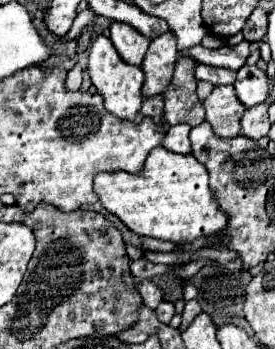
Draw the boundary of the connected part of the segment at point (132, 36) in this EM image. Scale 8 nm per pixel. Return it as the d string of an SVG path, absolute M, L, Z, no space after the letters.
M124 22L110 24L110 40L112 40L114 48L118 50L118 54L122 56L122 60L128 64L134 64L134 66L142 64L142 58L150 44L150 38L142 36L136 28L132 28L130 24L124 24Z

